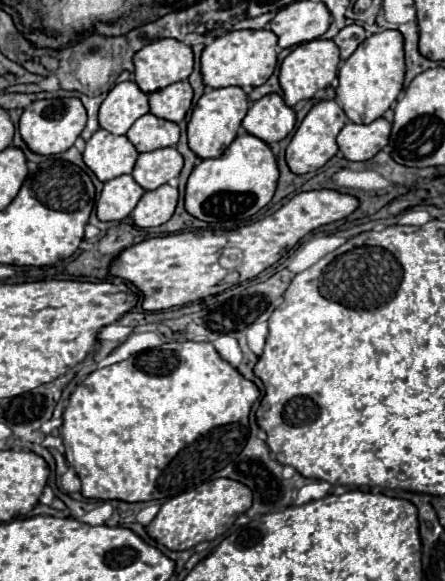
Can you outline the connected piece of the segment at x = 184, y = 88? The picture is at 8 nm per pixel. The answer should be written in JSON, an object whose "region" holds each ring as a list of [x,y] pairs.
{"region":[[[188,81],[172,83],[160,91],[150,93],[150,113],[160,119],[180,123],[192,105],[192,87]]]}

